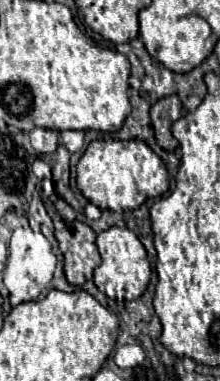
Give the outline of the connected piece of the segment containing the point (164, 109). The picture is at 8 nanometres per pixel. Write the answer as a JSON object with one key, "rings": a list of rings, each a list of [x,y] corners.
{"rings":[[[165,96],[151,106],[151,122],[157,144],[165,150],[175,150],[179,142],[171,134],[171,124],[181,118],[181,102],[177,96]]]}

